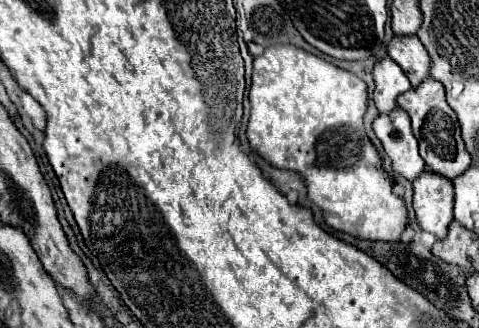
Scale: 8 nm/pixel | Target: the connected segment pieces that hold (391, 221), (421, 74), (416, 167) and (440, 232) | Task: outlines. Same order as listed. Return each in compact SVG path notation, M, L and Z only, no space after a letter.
M273 45L267 47L263 55L255 57L251 83L251 117L247 125L251 149L277 169L301 173L307 183L307 197L323 211L329 227L359 239L399 241L399 235L407 225L407 209L403 199L393 195L381 159L363 127L363 115L367 111L367 85L357 75L343 71L295 45Z
M395 37L389 43L387 51L389 51L389 57L405 71L413 87L421 85L421 81L429 77L431 61L419 37Z
M399 107L387 115L379 115L373 121L373 131L389 155L393 171L413 183L425 171L425 163L417 151L409 115Z
M425 171L415 183L413 183L413 209L417 215L417 223L423 231L433 233L437 241L447 237L449 223L453 221L453 185L445 177L439 177L431 171Z

